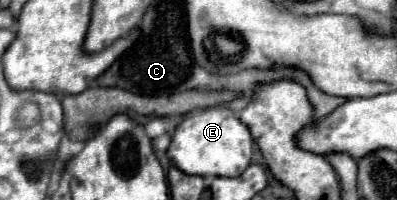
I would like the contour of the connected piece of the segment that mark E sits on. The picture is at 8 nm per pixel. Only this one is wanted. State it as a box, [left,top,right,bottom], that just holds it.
[167,105,253,177]

